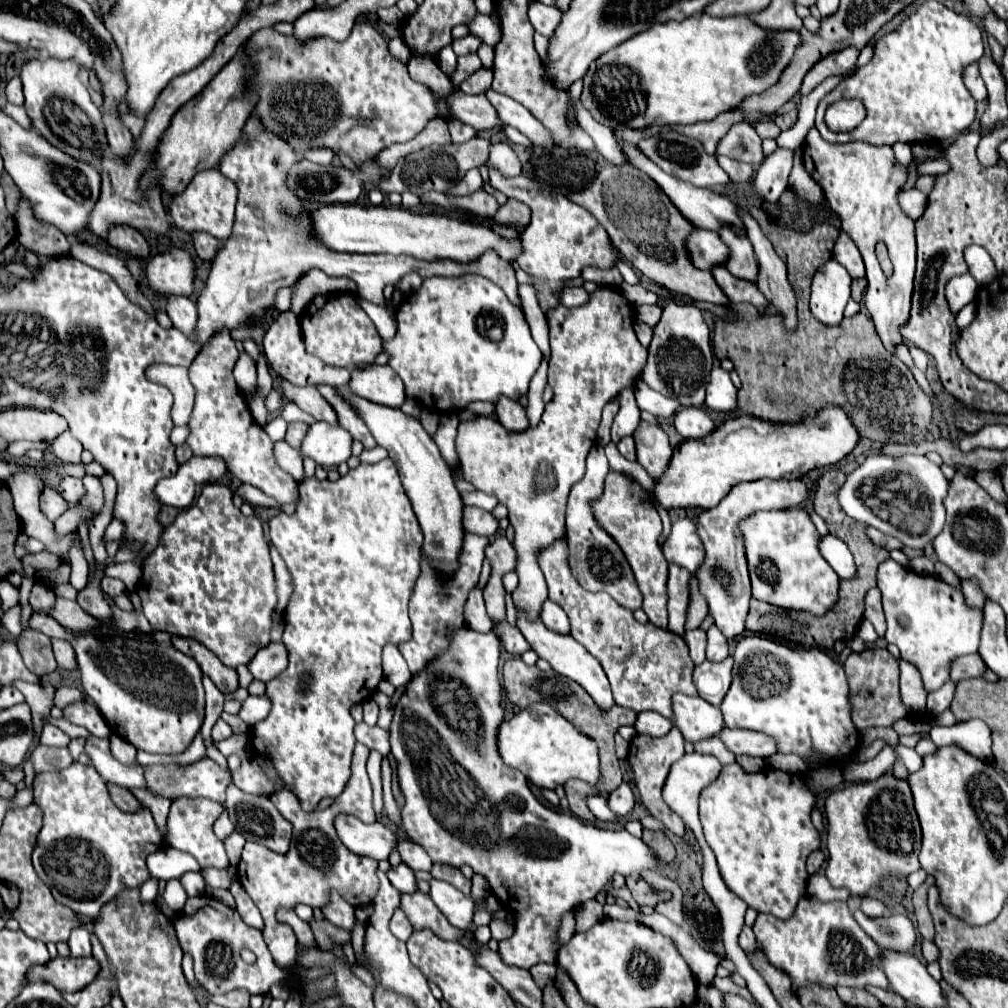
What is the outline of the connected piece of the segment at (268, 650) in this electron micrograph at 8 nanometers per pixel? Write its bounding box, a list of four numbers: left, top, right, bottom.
[247,643,287,683]

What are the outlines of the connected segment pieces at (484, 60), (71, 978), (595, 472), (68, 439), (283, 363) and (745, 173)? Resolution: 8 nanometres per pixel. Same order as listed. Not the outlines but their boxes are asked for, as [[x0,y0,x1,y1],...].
[[477,43,494,68],[31,957,101,991],[565,445,641,611],[53,433,81,463],[263,313,351,389],[717,157,755,183]]

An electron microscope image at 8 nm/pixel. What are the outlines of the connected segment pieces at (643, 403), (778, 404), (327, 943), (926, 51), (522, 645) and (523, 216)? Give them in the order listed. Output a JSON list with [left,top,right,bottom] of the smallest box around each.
[[635,379,681,421],[713,205,931,443],[309,919,351,949],[815,1,983,145],[493,619,529,655],[491,199,531,229]]

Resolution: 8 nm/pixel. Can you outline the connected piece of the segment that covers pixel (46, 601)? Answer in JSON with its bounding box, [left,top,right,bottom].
[29,585,55,609]

